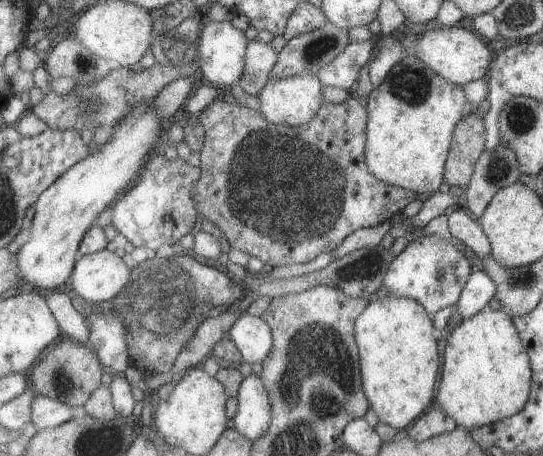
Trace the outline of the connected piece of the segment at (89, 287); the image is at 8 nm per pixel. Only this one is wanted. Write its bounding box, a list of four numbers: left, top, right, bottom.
[67,250,133,303]

